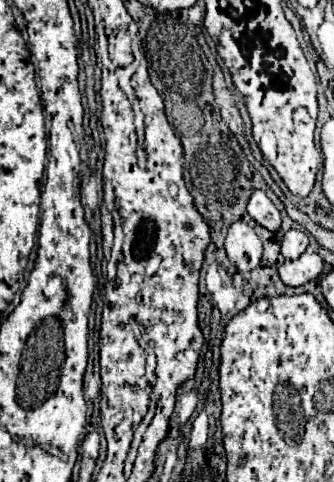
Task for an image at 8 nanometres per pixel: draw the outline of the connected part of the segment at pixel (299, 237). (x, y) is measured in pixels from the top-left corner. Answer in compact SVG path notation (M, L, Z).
M287 230L281 240L281 254L285 258L299 258L309 246L309 238L301 230Z

